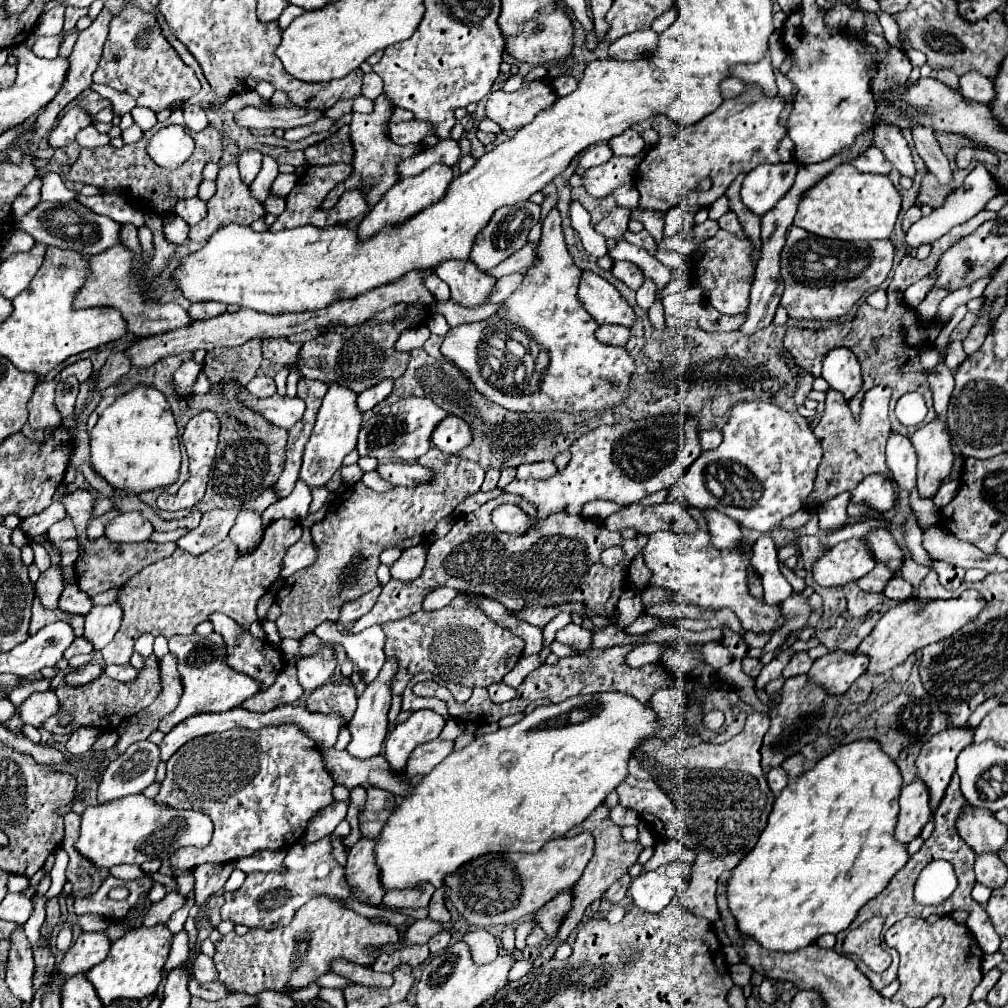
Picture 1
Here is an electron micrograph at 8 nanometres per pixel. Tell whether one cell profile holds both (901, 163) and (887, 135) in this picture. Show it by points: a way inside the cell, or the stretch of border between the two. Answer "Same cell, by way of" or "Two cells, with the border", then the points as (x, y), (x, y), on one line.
Same cell, by way of (903, 161)

